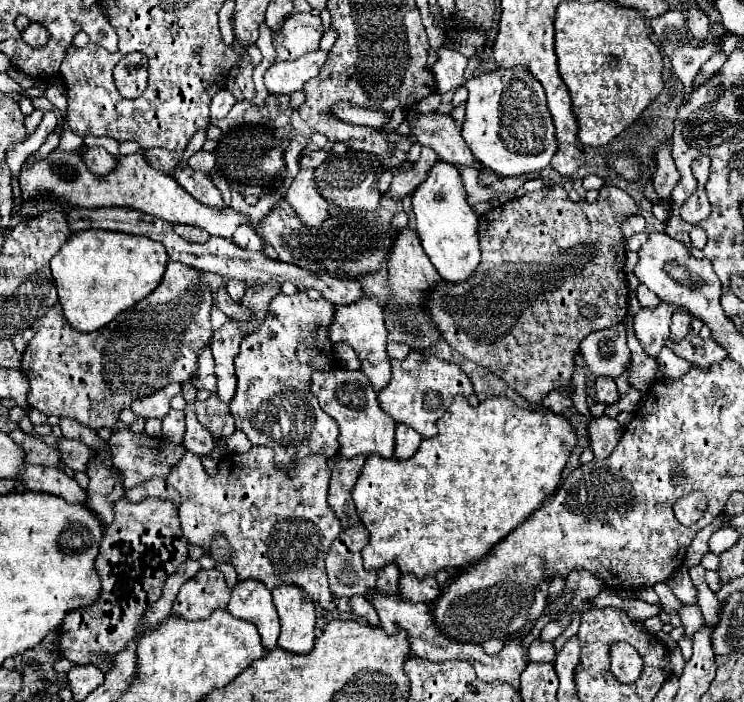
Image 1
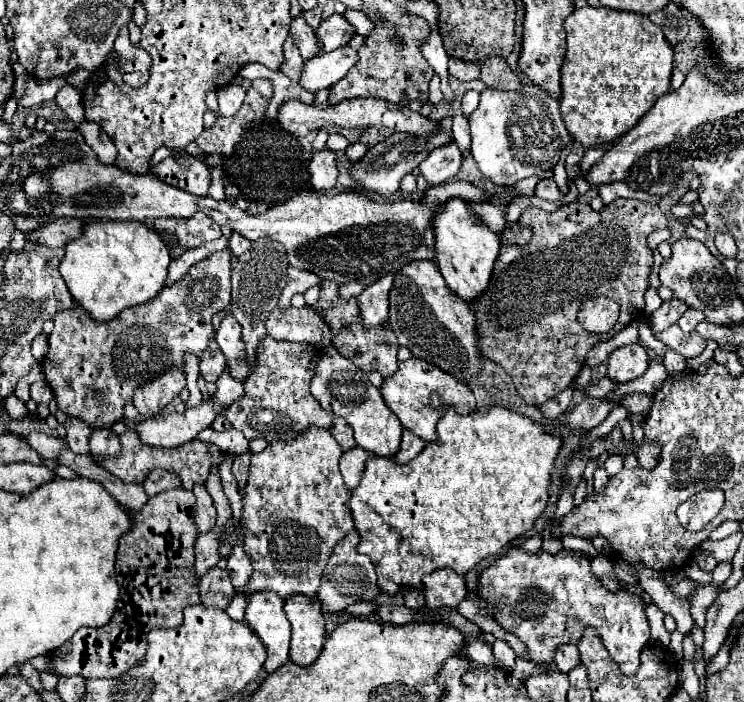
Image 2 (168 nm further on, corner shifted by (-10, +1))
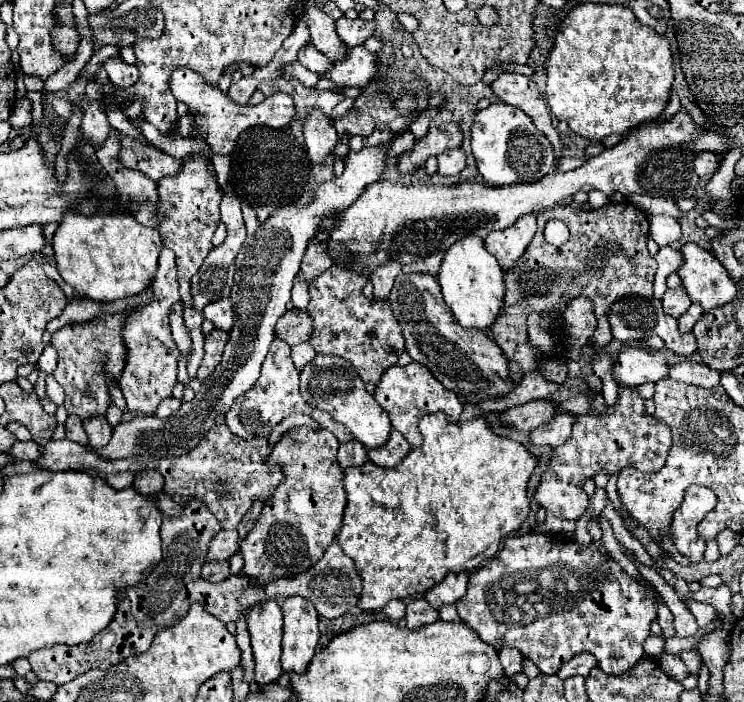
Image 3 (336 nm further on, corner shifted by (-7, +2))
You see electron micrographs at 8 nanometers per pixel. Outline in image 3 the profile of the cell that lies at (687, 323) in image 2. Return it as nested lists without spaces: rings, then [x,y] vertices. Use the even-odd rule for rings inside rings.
[[[693,303],[691,307],[678,318],[678,326],[681,333],[691,332],[693,325],[697,323],[697,319],[703,315],[703,309],[701,305]]]

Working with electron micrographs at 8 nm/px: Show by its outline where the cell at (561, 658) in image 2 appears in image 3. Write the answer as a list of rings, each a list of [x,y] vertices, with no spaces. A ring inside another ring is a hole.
[[[581,653],[581,655],[575,655],[573,659],[569,659],[569,663],[563,663],[557,675],[559,675],[561,679],[573,677],[573,675],[583,675],[583,677],[587,677],[589,671],[591,671],[595,665],[597,665],[597,661],[593,659],[593,655]]]

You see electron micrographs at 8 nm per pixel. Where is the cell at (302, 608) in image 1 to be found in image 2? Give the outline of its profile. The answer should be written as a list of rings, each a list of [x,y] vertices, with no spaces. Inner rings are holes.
[[[290,596],[284,602],[284,612],[292,624],[290,660],[296,666],[310,666],[318,658],[326,638],[320,600],[310,596]]]

